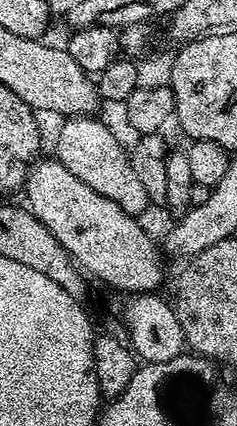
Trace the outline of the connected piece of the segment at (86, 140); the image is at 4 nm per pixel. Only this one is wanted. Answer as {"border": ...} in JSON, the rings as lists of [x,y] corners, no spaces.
{"border":[[[82,113],[65,117],[61,122],[64,123],[56,134],[56,161],[70,168],[70,172],[90,184],[90,188],[114,200],[114,204],[118,204],[122,212],[140,216],[140,213],[150,206],[150,199],[146,188],[142,188],[142,183],[134,172],[129,151],[116,139],[115,132],[106,123],[99,122],[96,116]]]}

